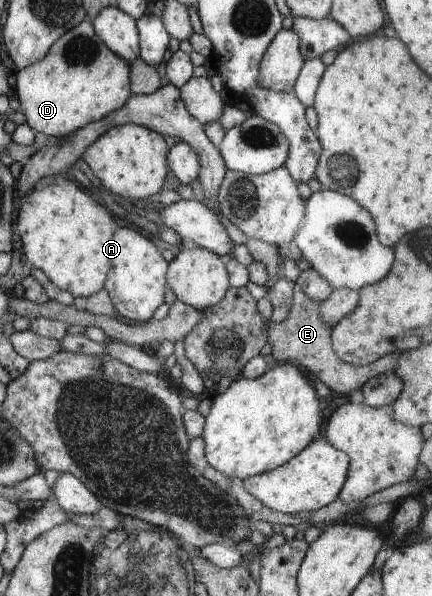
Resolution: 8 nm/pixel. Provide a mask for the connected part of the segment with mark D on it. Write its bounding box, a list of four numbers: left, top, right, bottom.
[16,20,130,136]

